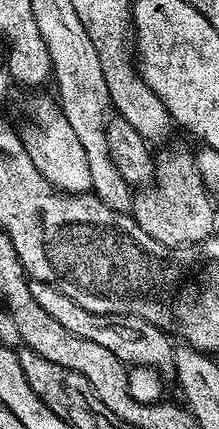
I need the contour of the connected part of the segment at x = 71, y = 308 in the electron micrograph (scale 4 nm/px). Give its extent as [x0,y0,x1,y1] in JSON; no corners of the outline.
[29,281,174,373]

